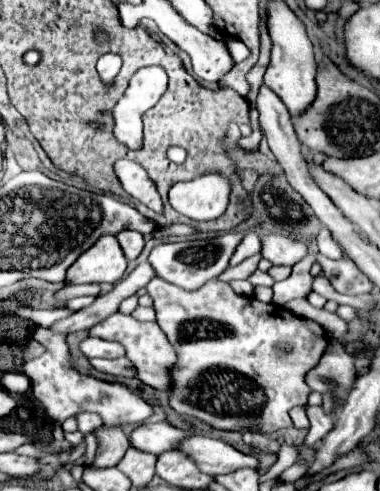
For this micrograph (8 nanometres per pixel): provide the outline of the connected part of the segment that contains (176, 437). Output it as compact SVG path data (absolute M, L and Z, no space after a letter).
M157 422L157 424L139 424L129 436L129 442L133 448L141 452L151 452L159 454L165 450L171 450L179 440L189 436L189 432L183 432L167 422Z

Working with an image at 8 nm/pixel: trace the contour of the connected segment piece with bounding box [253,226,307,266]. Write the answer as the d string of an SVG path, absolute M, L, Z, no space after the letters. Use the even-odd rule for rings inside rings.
M259 226L253 228L253 230L259 232L261 242L263 242L263 256L271 264L293 266L307 254L307 246L301 240L293 240L293 238L287 238L287 236L281 236L281 234L263 232Z

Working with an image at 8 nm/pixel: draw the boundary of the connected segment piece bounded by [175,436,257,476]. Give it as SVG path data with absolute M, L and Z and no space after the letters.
M189 436L175 450L185 452L201 472L205 474L229 474L237 468L249 466L257 468L257 460L251 454L243 454L223 440L207 438L207 436Z

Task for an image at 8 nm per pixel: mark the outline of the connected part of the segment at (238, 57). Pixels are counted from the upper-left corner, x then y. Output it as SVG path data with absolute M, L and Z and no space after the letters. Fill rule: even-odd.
M223 38L223 44L227 46L227 50L229 50L229 54L231 54L231 58L233 58L233 62L235 64L239 64L239 62L243 62L247 56L249 56L249 48L241 42L241 40L235 40L235 38Z

